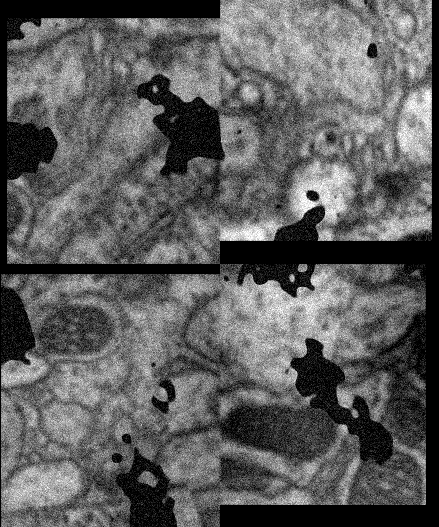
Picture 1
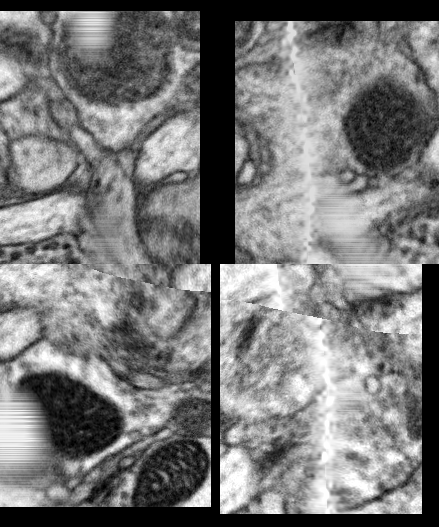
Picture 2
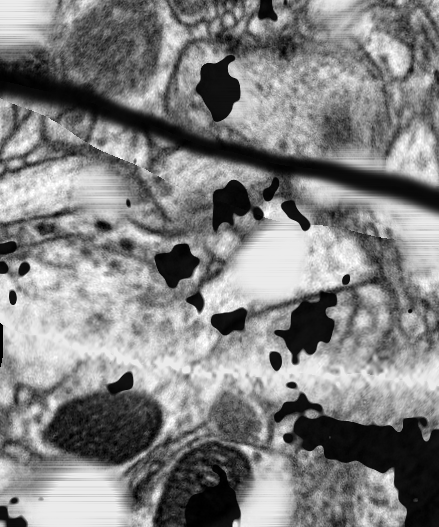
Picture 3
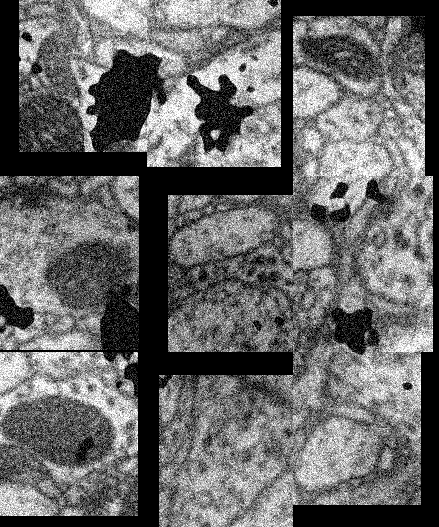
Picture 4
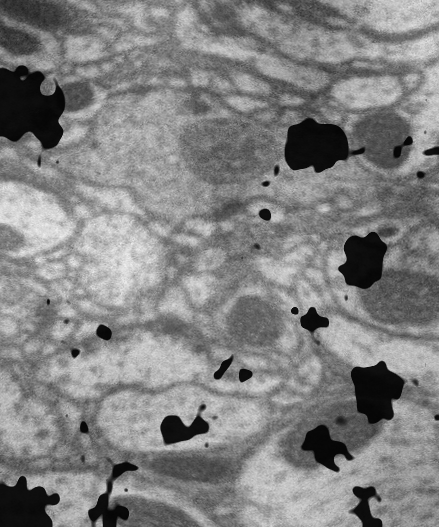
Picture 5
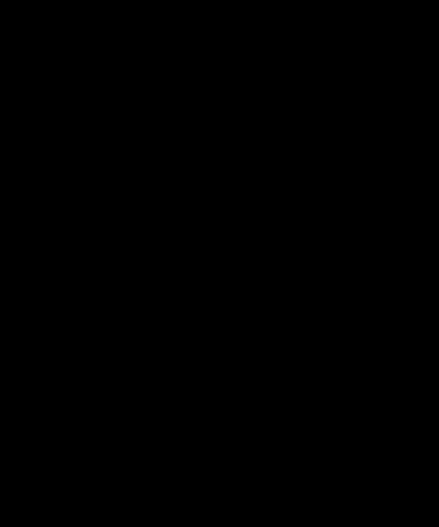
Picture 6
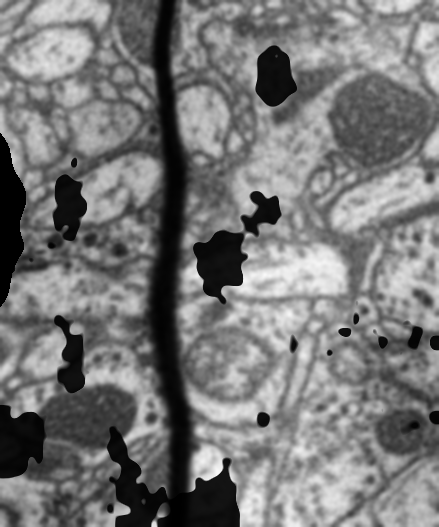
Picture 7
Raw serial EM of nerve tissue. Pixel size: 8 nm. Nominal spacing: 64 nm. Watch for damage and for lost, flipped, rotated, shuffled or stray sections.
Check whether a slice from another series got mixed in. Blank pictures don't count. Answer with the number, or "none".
5

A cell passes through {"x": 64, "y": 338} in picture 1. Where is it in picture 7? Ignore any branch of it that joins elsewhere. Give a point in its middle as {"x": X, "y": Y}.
{"x": 80, "y": 1}

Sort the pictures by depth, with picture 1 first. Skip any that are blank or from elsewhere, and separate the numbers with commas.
1, 3, 4, 2, 7

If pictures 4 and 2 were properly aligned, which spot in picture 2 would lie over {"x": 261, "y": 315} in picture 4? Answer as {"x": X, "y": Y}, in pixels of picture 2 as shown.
{"x": 103, "y": 290}

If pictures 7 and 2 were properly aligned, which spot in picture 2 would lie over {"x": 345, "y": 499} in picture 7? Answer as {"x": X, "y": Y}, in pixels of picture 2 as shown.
{"x": 372, "y": 483}

